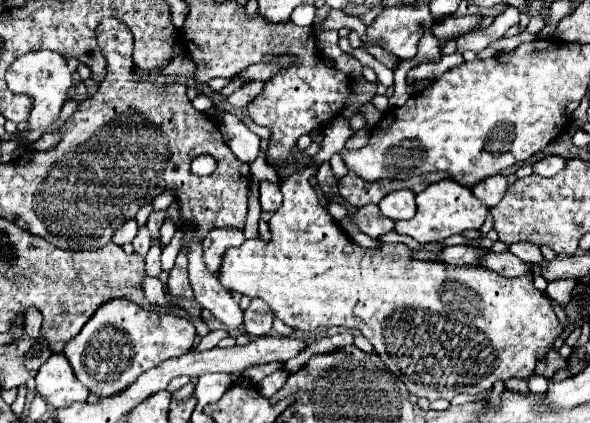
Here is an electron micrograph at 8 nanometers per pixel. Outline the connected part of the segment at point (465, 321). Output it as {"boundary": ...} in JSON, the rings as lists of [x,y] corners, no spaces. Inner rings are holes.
{"boundary":[[[341,114],[335,116],[327,126],[325,126],[325,138],[321,142],[321,150],[311,156],[309,164],[301,170],[297,170],[295,174],[291,174],[289,178],[285,178],[281,182],[281,192],[283,192],[283,206],[273,214],[271,222],[269,222],[269,230],[271,230],[271,242],[263,242],[261,238],[257,240],[245,240],[239,248],[229,248],[227,254],[223,256],[223,266],[221,266],[221,276],[219,276],[219,282],[229,288],[231,292],[239,292],[243,296],[249,296],[249,298],[261,298],[269,304],[269,308],[273,310],[273,314],[283,320],[287,326],[295,328],[295,330],[317,330],[317,328],[333,328],[333,326],[341,326],[341,328],[349,328],[349,330],[359,330],[375,348],[375,352],[381,356],[381,360],[385,362],[385,366],[403,380],[403,384],[407,386],[407,390],[411,394],[415,394],[417,398],[427,398],[429,402],[433,400],[453,400],[457,394],[479,394],[483,390],[489,390],[497,380],[509,380],[509,378],[521,378],[521,380],[529,380],[533,370],[535,370],[535,364],[537,364],[537,358],[541,360],[551,348],[553,348],[553,342],[555,338],[563,332],[561,330],[561,324],[555,316],[555,310],[549,302],[549,298],[545,294],[541,294],[535,286],[533,286],[533,276],[527,274],[527,276],[519,276],[519,278],[505,278],[505,276],[499,276],[487,268],[479,268],[479,266],[449,266],[449,264],[441,264],[441,262],[419,262],[419,260],[413,260],[411,258],[411,250],[405,246],[405,244],[383,244],[381,248],[377,250],[365,250],[361,246],[357,246],[355,242],[351,242],[343,232],[341,228],[333,222],[333,218],[329,216],[329,212],[319,204],[319,196],[317,192],[311,188],[309,184],[309,178],[317,172],[319,164],[321,162],[329,162],[329,158],[337,152],[343,150],[347,138],[353,136],[353,130],[351,130],[351,124],[347,118],[343,118]],[[425,314],[439,314],[441,318],[441,328],[439,330],[433,330],[433,316],[425,316]]]}

